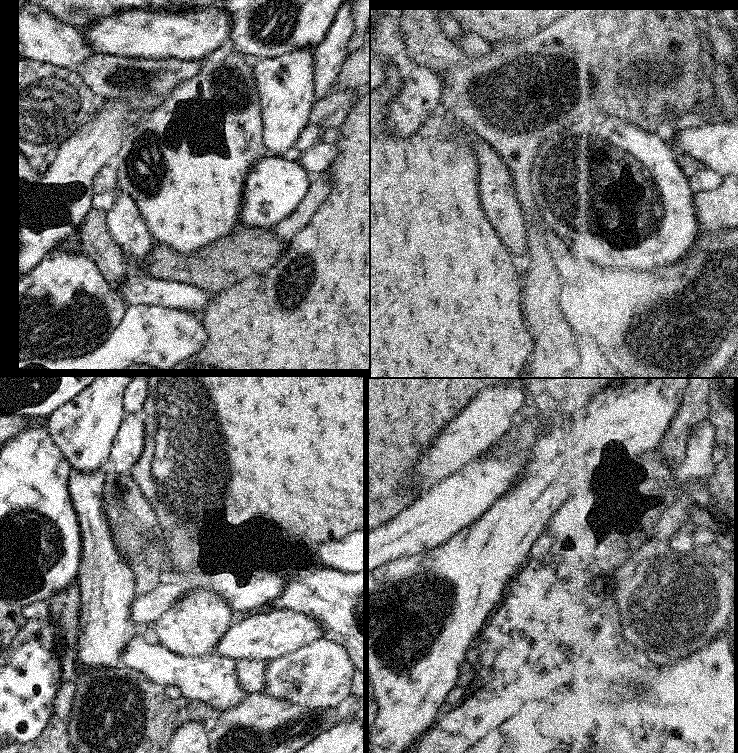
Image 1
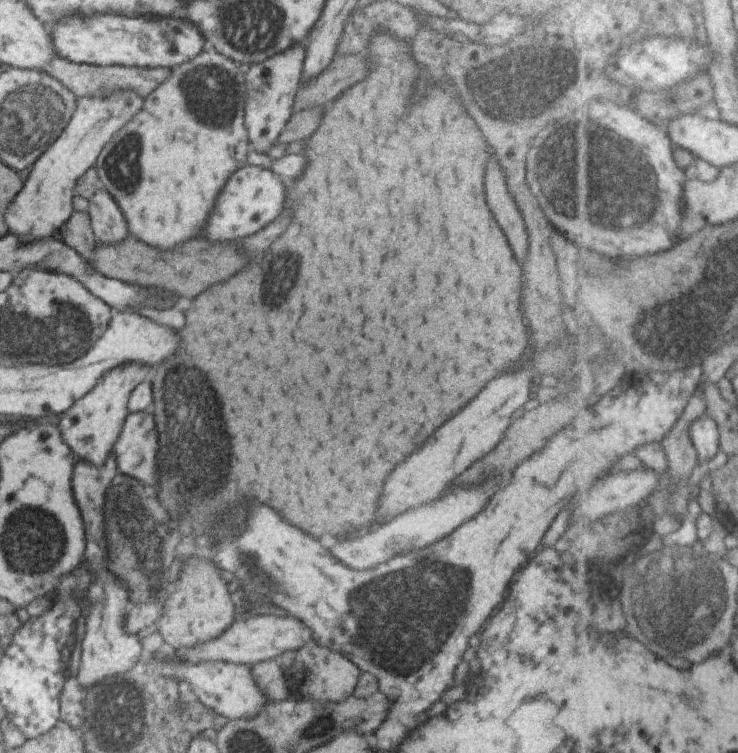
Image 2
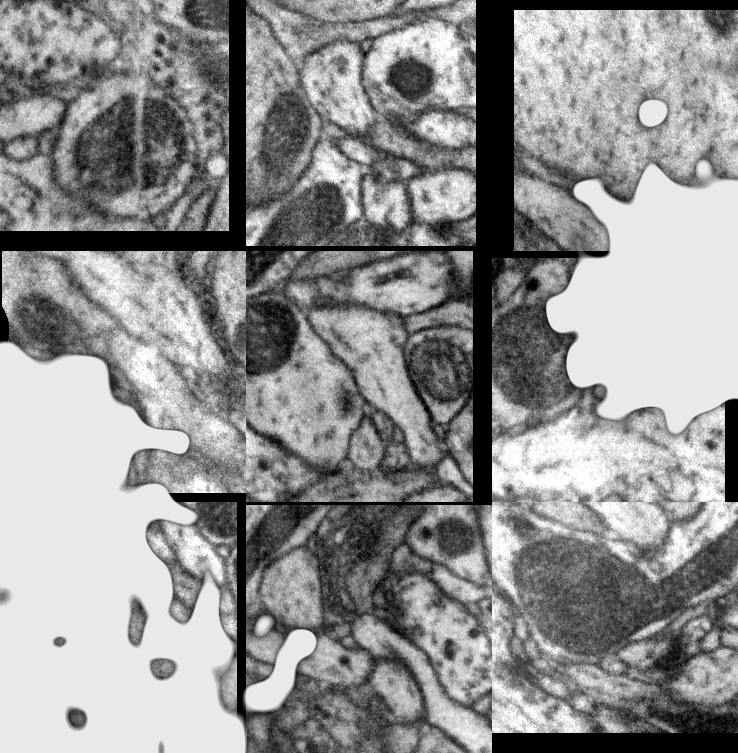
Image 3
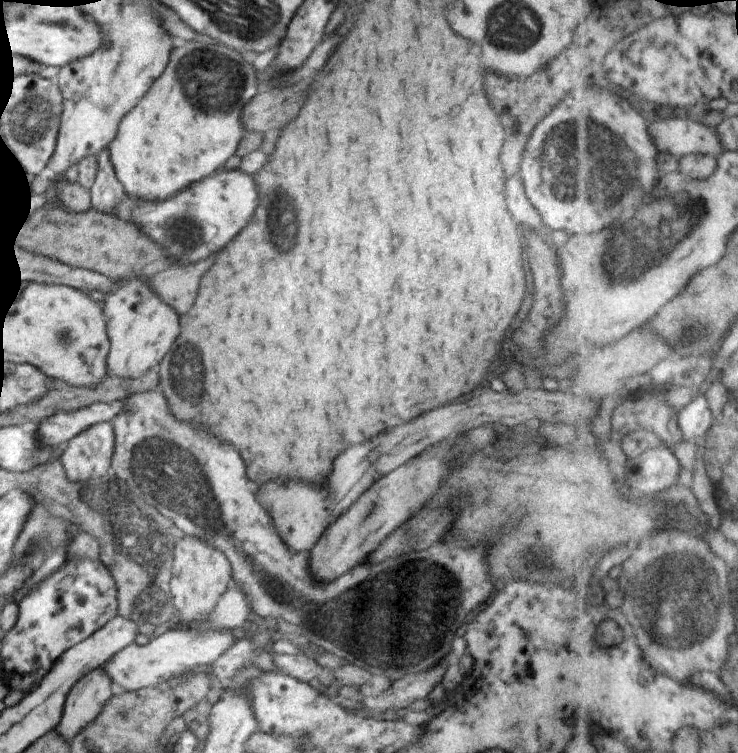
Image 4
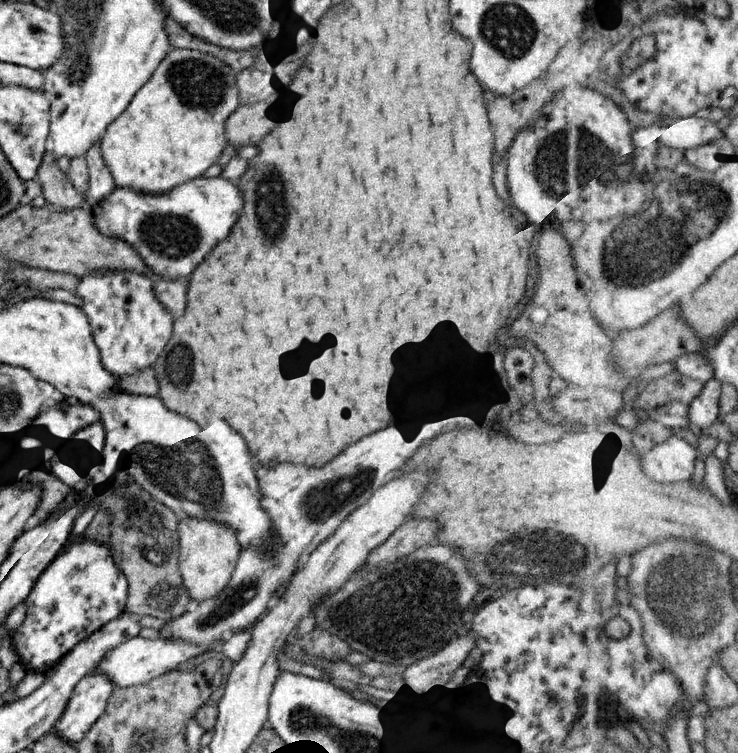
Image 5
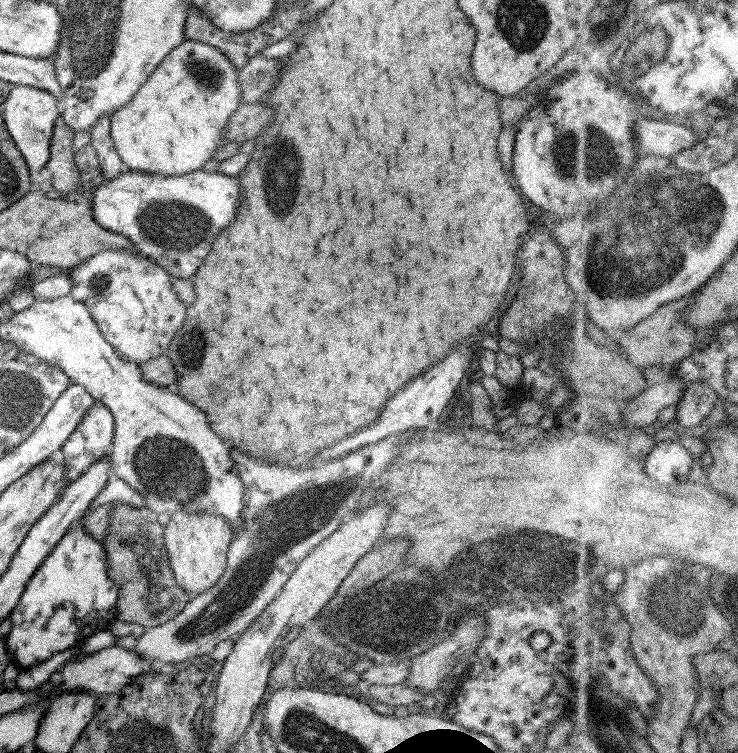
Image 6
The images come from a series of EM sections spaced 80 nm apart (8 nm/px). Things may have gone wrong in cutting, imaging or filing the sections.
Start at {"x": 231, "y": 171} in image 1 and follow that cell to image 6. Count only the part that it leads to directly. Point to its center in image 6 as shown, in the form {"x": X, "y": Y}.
{"x": 173, "y": 125}

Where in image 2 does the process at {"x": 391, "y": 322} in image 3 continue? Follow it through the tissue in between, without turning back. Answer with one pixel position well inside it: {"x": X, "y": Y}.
{"x": 45, "y": 205}

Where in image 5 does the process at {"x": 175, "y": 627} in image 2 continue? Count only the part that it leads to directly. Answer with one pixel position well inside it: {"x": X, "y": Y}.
{"x": 209, "y": 551}

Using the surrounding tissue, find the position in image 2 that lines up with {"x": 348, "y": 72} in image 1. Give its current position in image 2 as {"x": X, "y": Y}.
{"x": 330, "y": 80}

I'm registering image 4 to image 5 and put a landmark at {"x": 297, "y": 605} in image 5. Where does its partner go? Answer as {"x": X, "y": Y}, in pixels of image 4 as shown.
{"x": 287, "y": 612}

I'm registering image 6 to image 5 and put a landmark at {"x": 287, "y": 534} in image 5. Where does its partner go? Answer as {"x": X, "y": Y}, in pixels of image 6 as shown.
{"x": 277, "y": 541}

